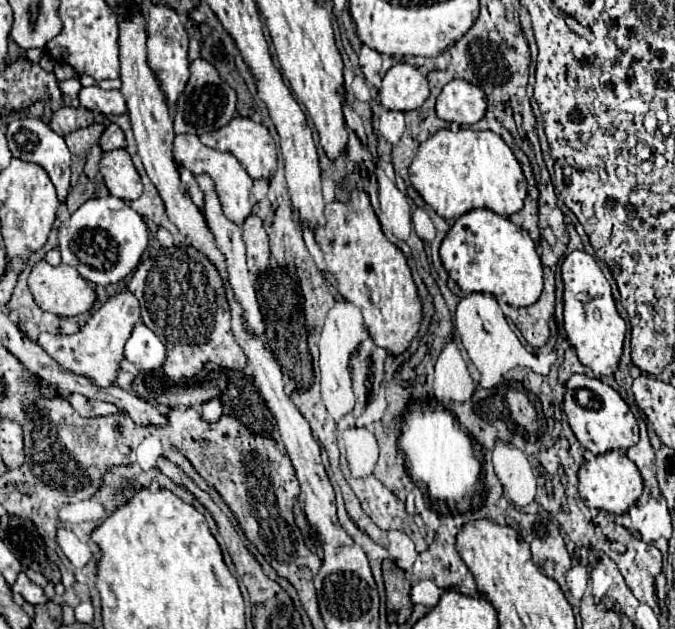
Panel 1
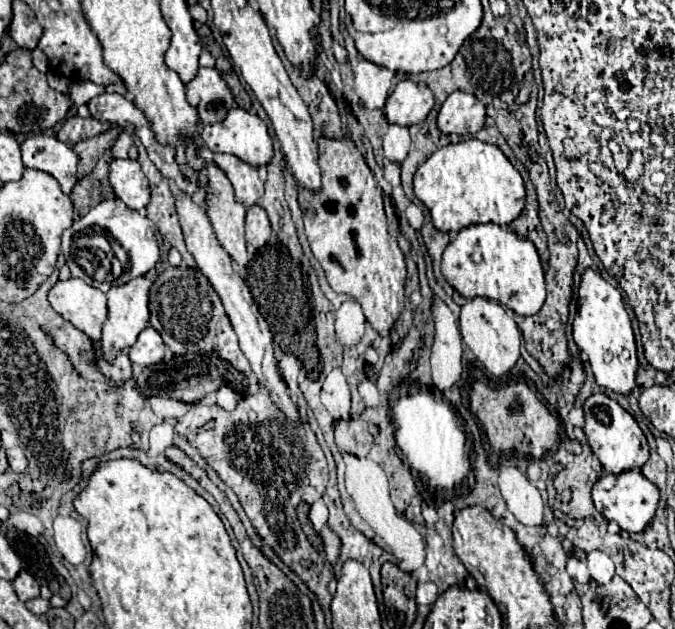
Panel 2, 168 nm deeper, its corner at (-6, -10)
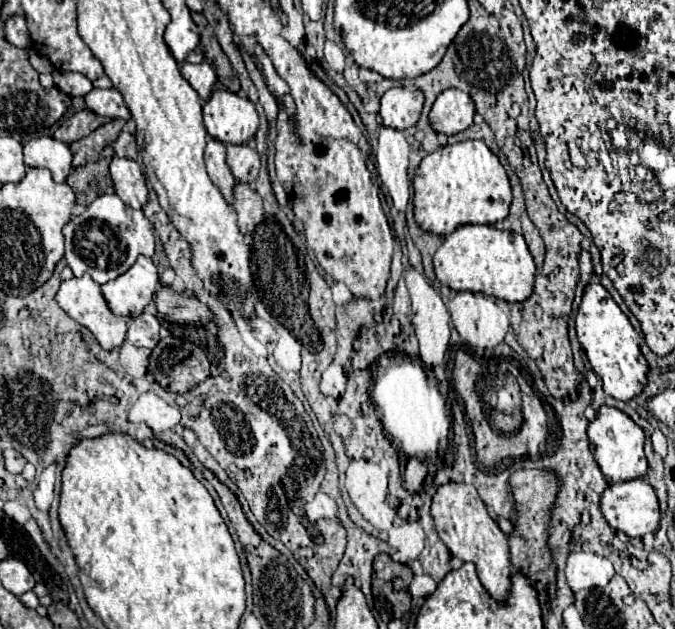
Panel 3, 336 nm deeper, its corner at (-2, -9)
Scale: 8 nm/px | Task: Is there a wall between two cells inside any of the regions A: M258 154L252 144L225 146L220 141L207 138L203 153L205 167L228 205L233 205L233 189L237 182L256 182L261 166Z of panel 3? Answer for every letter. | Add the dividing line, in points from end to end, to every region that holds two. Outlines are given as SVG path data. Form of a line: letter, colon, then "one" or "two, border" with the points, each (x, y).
A: two, border (227, 146), (225, 162), (231, 175), (237, 181)

